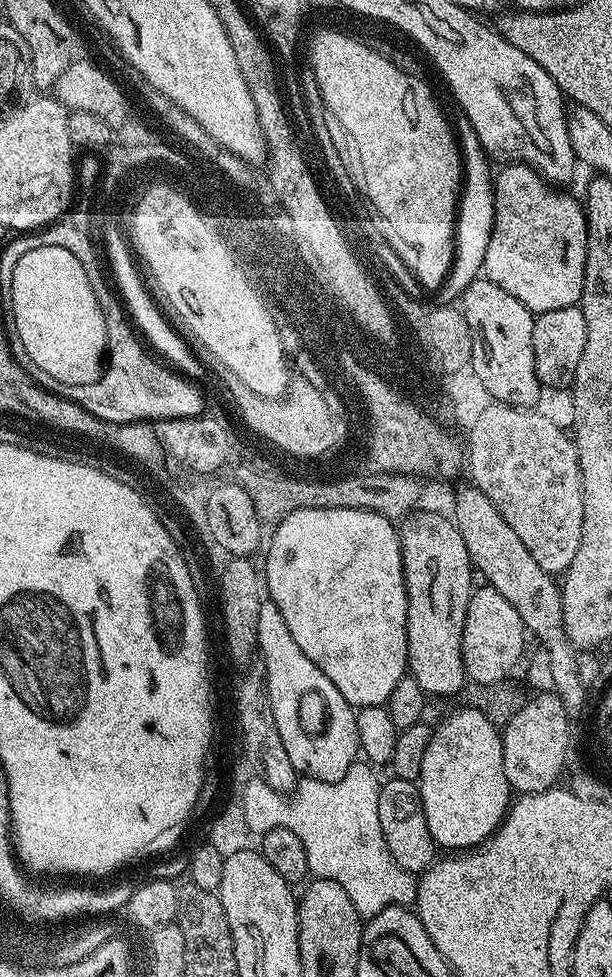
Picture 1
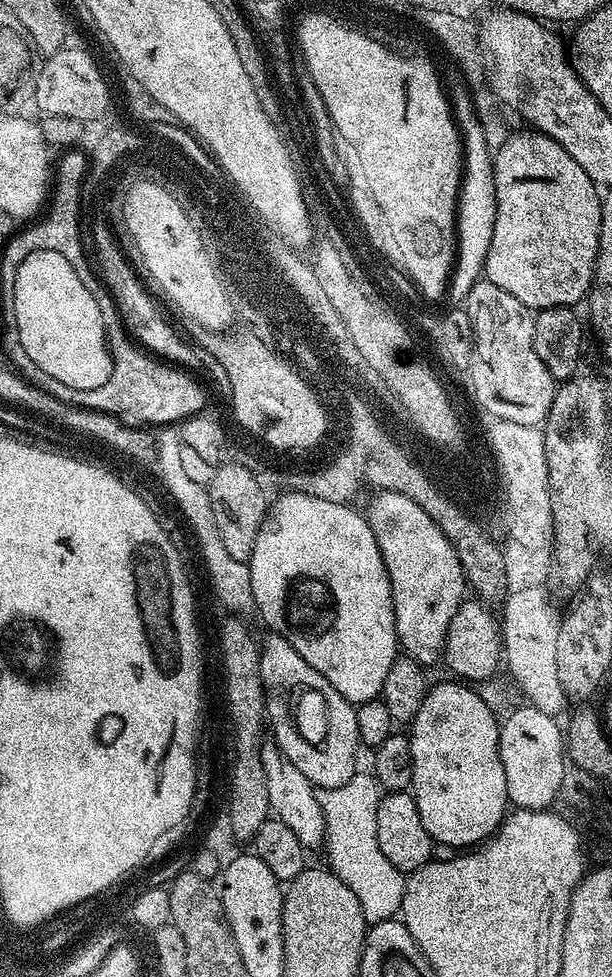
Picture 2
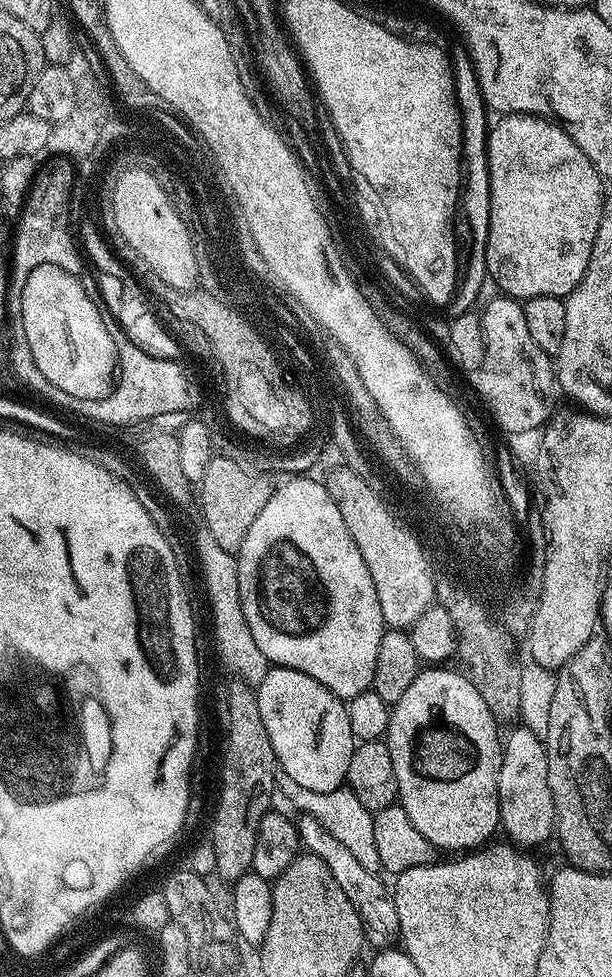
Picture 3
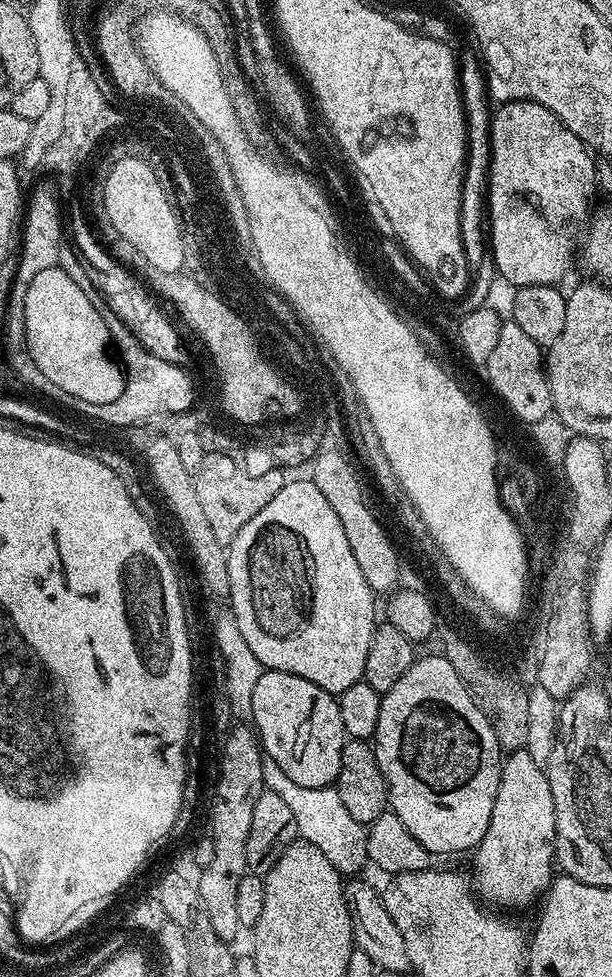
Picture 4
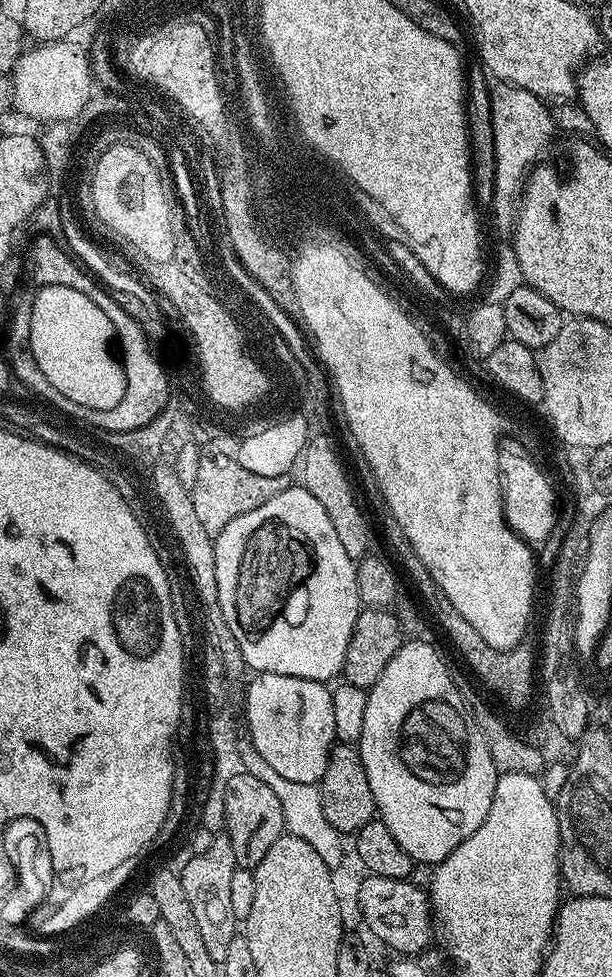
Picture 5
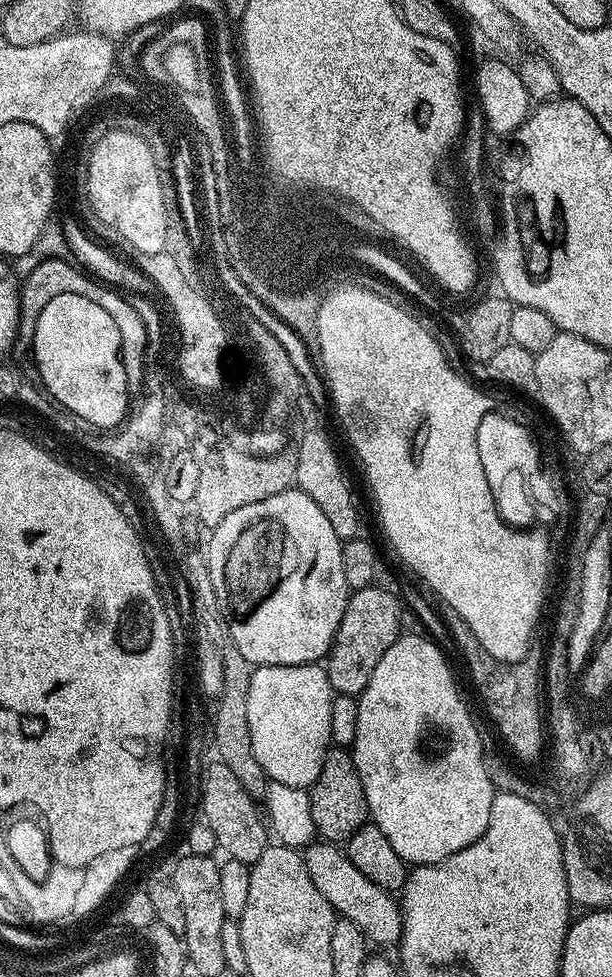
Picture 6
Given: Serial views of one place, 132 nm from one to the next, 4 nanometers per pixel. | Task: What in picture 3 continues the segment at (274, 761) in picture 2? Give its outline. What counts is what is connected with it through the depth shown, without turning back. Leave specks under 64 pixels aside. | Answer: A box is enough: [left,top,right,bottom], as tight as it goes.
[296,815,400,948]

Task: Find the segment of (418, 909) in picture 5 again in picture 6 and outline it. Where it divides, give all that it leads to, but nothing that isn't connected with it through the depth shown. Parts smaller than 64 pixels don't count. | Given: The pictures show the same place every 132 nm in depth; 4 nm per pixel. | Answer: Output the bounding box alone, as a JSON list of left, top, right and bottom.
[303,842,404,945]

